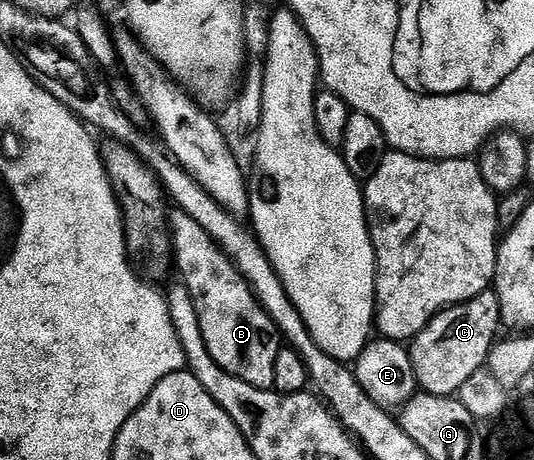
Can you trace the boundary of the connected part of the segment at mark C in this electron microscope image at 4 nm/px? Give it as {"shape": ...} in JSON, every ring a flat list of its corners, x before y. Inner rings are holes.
{"shape":[[493,290,484,291,463,304,443,308,430,319,428,326,424,326,422,333,414,337,408,348,417,387,428,395,453,397,458,394,464,384,487,363,489,352,499,339,501,322,500,302]]}

